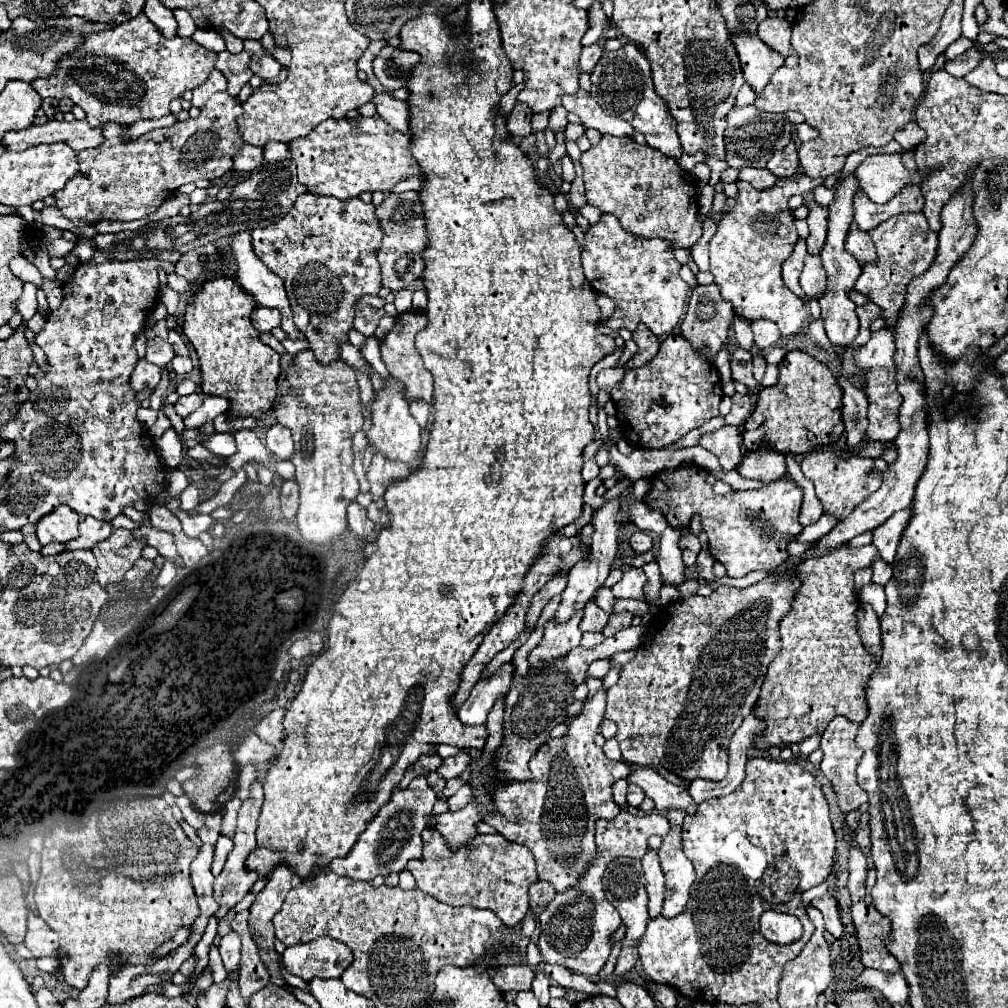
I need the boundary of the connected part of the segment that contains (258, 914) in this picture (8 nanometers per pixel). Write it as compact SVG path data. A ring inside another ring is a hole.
M277 866L277 870L273 870L273 874L269 876L267 886L257 894L255 902L249 908L249 930L259 948L261 962L269 970L269 982L281 988L287 988L289 984L279 970L279 956L275 952L275 932L271 918L277 914L277 910L281 910L281 904L291 890L293 876L295 874L287 870L287 866Z

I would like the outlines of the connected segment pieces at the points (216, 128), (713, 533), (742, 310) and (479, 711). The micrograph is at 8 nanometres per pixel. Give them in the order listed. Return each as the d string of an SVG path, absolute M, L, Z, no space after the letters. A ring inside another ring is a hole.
M219 92L209 98L197 118L151 130L127 144L121 142L127 128L107 124L103 130L105 142L79 152L79 172L61 194L55 194L57 208L67 218L83 218L91 224L101 220L137 220L153 214L181 184L201 178L215 180L233 168L233 156L243 144L235 122L239 114L239 100L227 92Z
M681 464L673 470L665 470L661 474L657 472L651 476L651 488L645 496L645 504L653 510L659 510L667 524L677 530L689 528L693 516L697 514L709 538L709 552L725 566L727 576L741 578L753 570L777 570L779 566L749 564L765 564L775 556L781 556L783 562L789 560L787 546L803 530L799 524L803 490L793 480L779 480L773 482L773 486L769 484L761 490L743 490L717 496L711 490L717 480L719 476L705 472L705 468L695 464Z
M807 176L779 178L773 190L763 192L753 190L753 186L741 180L735 184L739 190L735 196L735 208L721 218L719 230L709 242L709 272L721 288L721 296L733 302L737 316L747 320L773 320L779 326L781 336L793 336L801 330L807 318L807 308L803 300L781 282L781 264L791 256L797 244L795 218L789 210L789 198L793 194L811 192L815 186L823 184L823 180L817 182Z
M507 662L501 668L497 668L495 672L491 672L487 678L479 680L475 684L475 688L471 690L469 698L465 700L465 704L459 708L461 722L467 726L485 724L487 714L495 706L495 702L509 692L513 674L515 674L515 664Z

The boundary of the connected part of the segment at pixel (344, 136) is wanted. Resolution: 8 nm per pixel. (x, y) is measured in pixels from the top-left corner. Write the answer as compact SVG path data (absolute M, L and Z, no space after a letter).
M359 116L355 120L329 118L313 134L295 138L287 146L297 164L299 182L319 196L349 200L365 190L389 192L397 182L421 174L417 160L409 154L409 136L393 130L381 116Z

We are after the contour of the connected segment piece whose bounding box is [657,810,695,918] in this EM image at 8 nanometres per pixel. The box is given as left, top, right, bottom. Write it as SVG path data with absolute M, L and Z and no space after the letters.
M669 810L667 818L671 824L671 830L667 836L663 836L663 844L657 852L663 874L665 874L665 884L667 884L665 906L663 906L665 918L673 918L683 912L689 900L693 878L695 878L693 864L689 862L689 858L685 858L681 845L681 831L685 815L682 810Z

